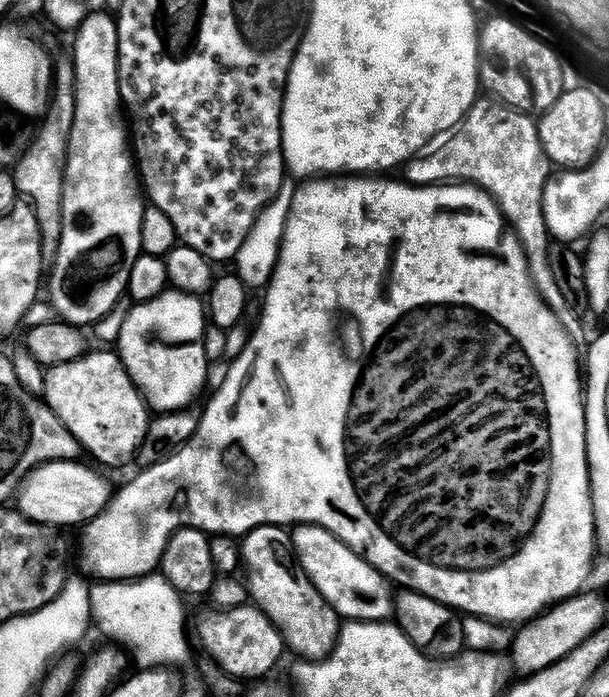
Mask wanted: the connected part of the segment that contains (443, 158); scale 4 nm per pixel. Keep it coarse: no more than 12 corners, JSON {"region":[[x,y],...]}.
{"region":[[477,99],[407,183],[463,182],[496,201],[548,309],[580,342],[583,319],[548,261],[550,161],[537,121]]}

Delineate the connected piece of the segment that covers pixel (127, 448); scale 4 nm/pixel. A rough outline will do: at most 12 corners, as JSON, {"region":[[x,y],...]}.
{"region":[[115,351],[47,369],[43,399],[97,465],[133,463],[150,409]]}

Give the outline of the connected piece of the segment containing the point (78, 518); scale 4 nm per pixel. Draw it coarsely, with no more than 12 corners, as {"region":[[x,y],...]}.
{"region":[[80,463],[35,468],[18,511],[35,524],[84,526],[114,495]]}

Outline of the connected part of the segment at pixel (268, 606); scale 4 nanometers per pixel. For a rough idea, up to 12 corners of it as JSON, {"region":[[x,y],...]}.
{"region":[[291,535],[243,537],[251,603],[297,657],[327,660],[342,617]]}

